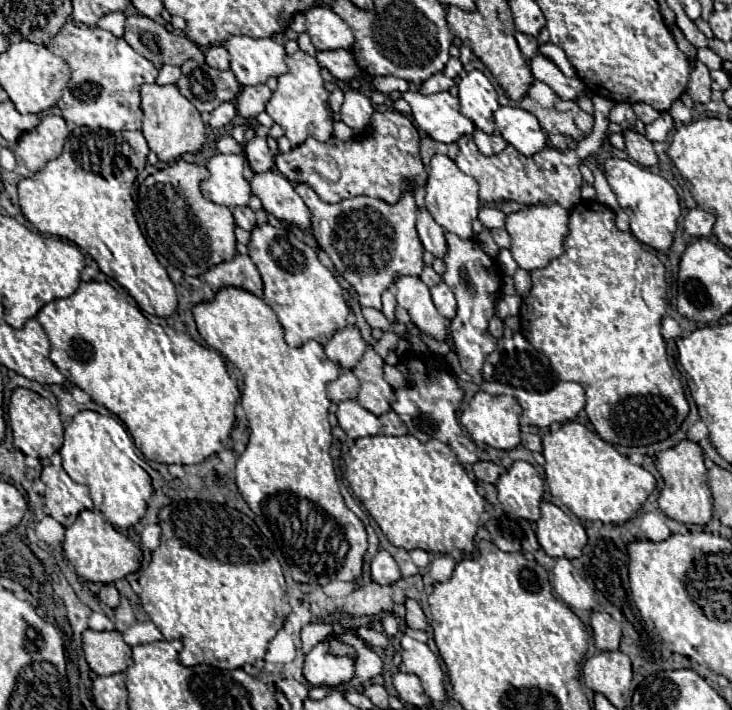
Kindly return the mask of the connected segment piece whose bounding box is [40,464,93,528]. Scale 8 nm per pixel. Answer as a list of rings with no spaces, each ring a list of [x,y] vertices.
[[[47,464],[40,478],[47,484],[44,494],[45,514],[53,516],[65,528],[75,522],[81,510],[93,508],[87,487],[74,482],[62,467]]]

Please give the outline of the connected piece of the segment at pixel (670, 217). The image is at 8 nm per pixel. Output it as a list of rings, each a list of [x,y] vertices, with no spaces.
[[[609,158],[603,166],[607,182],[611,190],[617,196],[619,206],[625,210],[625,214],[631,218],[631,232],[647,246],[653,246],[657,252],[667,252],[671,248],[677,218],[681,214],[679,196],[675,188],[659,174],[653,174],[649,168],[643,168],[629,160]]]

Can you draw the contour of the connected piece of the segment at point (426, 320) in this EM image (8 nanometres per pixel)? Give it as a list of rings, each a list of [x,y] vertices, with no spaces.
[[[401,276],[395,282],[397,288],[397,304],[403,306],[411,322],[427,336],[437,340],[447,340],[447,324],[449,320],[439,316],[437,308],[431,302],[429,286],[425,286],[417,276]]]

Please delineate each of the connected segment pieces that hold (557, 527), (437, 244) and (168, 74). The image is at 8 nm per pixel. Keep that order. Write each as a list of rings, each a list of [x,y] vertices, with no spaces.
[[[551,502],[541,504],[541,518],[537,520],[537,540],[541,548],[553,558],[579,558],[587,544],[585,528],[579,520],[569,518]]]
[[[419,208],[419,214],[417,214],[417,232],[419,232],[419,238],[421,238],[425,250],[429,250],[435,258],[441,258],[441,260],[447,256],[445,232],[433,220],[433,216],[425,208]]]
[[[165,64],[165,66],[159,70],[157,84],[159,84],[159,86],[163,86],[163,84],[177,84],[179,76],[181,76],[181,70],[179,70],[177,66],[167,66],[167,64]]]

